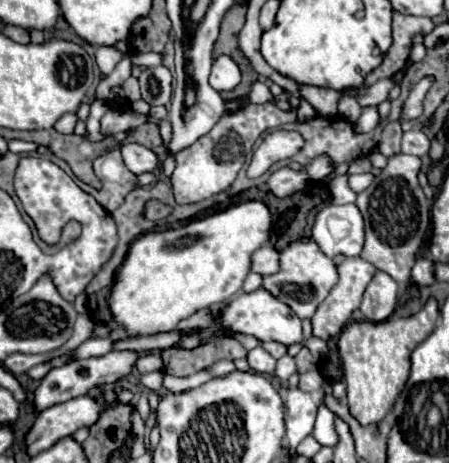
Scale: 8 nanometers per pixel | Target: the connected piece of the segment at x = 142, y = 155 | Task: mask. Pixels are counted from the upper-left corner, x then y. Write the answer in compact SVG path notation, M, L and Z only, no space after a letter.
M125 143L121 147L121 155L123 155L123 161L125 161L125 165L129 167L131 173L155 171L155 167L159 163L157 155L151 149L139 145L139 143Z

